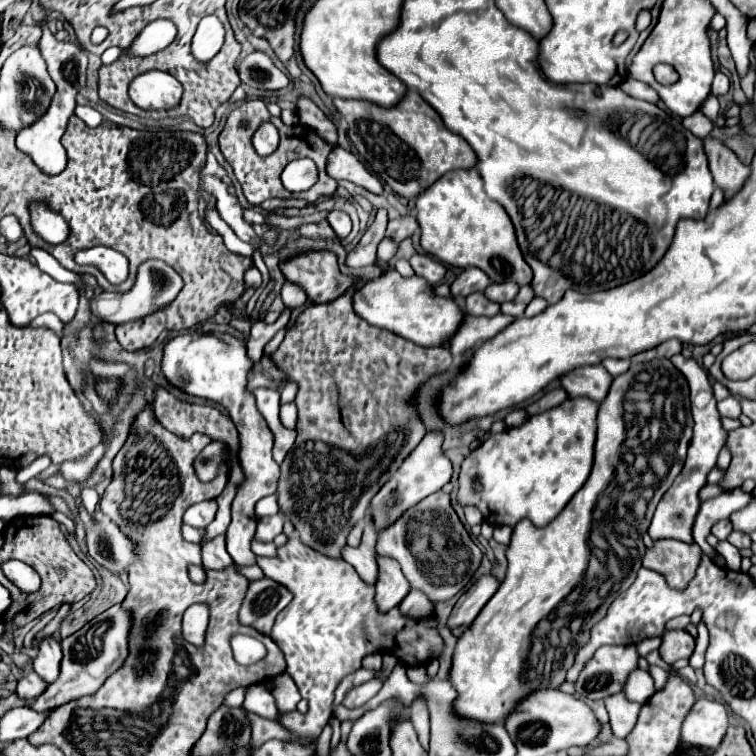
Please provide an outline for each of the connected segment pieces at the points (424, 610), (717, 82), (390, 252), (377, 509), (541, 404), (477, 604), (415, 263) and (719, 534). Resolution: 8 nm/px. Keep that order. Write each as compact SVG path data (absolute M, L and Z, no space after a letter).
M411 589L411 593L405 595L405 601L401 603L399 611L401 611L403 615L407 615L407 617L421 619L421 617L427 617L427 615L433 615L435 605L433 605L421 591Z
M717 71L715 79L713 79L713 85L711 85L711 95L719 97L719 95L725 95L727 91L729 91L729 79L727 79L725 73Z
M387 237L379 243L379 247L377 247L377 257L381 259L381 261L389 261L393 255L395 255L395 251L397 251L397 243L395 241L389 241Z
M429 431L423 437L423 441L411 451L411 455L403 461L403 465L397 469L397 473L373 497L369 509L373 513L373 521L375 521L377 531L385 529L387 525L391 525L397 517L401 517L403 511L407 511L409 507L417 505L427 495L443 489L443 485L447 485L451 481L451 475L453 475L451 461L443 455L441 445L443 445L443 433L441 431Z
M557 387L557 389L551 389L551 391L547 391L547 393L545 393L541 399L533 401L531 405L527 405L527 407L525 407L525 411L527 411L529 415L533 415L533 413L541 413L541 411L547 411L547 409L551 409L551 407L557 407L557 405L561 405L565 399L567 399L567 393L565 393L565 389Z
M491 573L481 575L477 581L473 581L457 599L447 627L457 627L457 625L471 625L483 605L493 597L493 593L499 589L499 579Z
M415 253L415 255L409 259L409 263L411 263L411 267L413 267L413 271L415 271L417 275L421 275L421 277L427 279L429 285L437 285L437 283L445 277L445 271L447 271L441 261L433 259L433 257L429 257L429 255L419 255L419 253Z
M723 519L723 521L717 521L715 525L713 525L713 529L711 529L711 533L719 539L719 541L723 541L723 539L727 539L729 537L729 533L733 531L733 527L731 527L731 521L729 519Z

